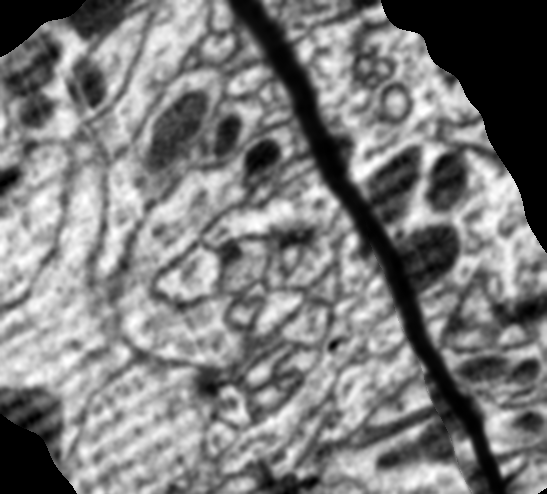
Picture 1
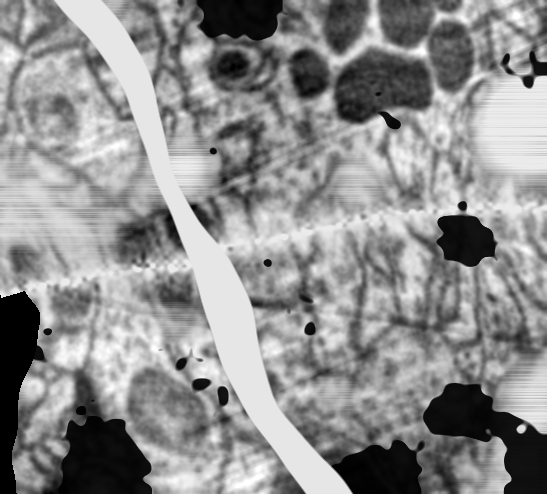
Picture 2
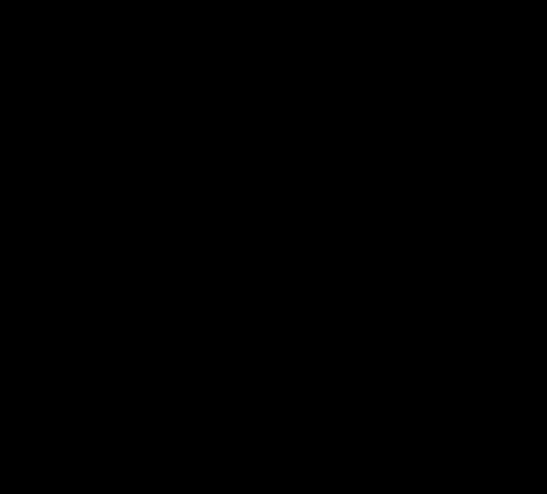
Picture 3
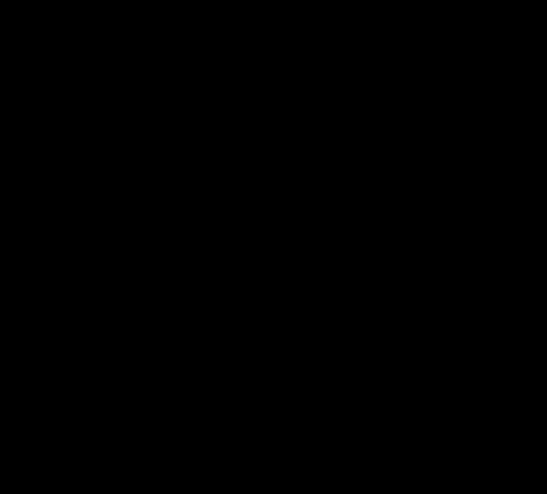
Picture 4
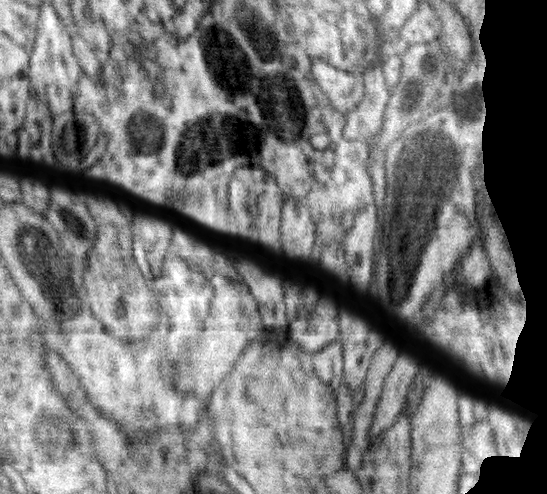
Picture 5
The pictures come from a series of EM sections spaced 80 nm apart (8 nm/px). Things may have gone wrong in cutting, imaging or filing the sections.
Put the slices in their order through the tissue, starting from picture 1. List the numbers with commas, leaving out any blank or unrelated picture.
1, 5, 2

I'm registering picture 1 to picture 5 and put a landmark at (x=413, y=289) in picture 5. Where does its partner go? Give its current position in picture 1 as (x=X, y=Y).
(x=399, y=474)

